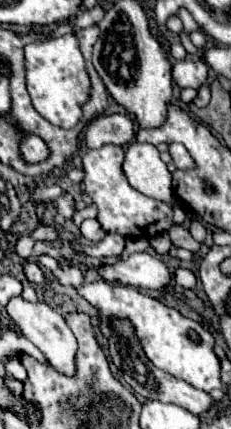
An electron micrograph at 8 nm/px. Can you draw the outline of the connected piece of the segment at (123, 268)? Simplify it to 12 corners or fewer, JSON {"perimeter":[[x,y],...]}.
{"perimeter":[[150,253],[96,267],[110,283],[154,289],[170,283],[168,267]]}

